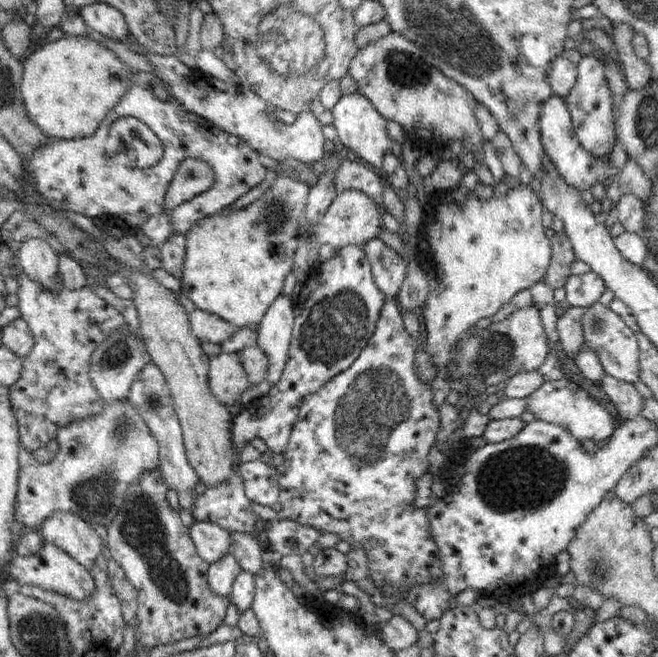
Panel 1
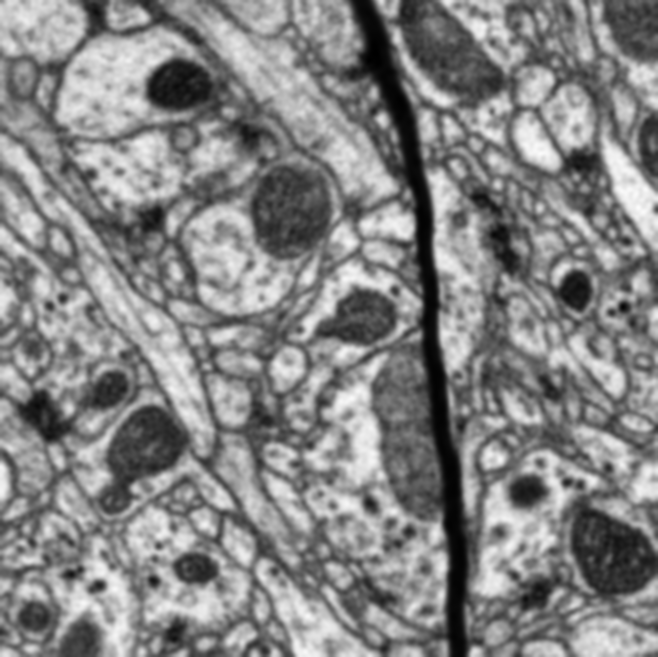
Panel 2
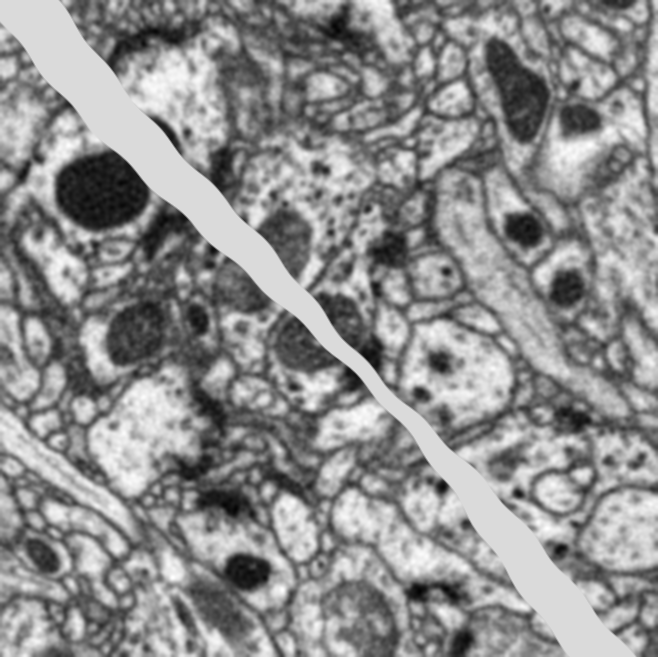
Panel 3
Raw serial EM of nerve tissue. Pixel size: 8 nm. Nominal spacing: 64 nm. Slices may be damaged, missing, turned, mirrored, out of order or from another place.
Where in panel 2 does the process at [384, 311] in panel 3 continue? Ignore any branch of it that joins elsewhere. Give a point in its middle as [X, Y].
[287, 368]

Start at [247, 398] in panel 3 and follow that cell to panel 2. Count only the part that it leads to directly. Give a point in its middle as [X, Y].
[377, 251]

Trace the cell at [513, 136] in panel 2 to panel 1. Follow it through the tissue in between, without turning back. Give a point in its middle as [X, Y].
[558, 140]

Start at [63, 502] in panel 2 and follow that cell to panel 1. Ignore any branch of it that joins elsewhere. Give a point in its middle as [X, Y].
[81, 540]

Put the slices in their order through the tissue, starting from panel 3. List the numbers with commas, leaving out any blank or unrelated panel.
3, 1, 2

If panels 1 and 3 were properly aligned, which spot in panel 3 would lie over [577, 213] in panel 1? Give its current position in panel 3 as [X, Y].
[73, 488]

